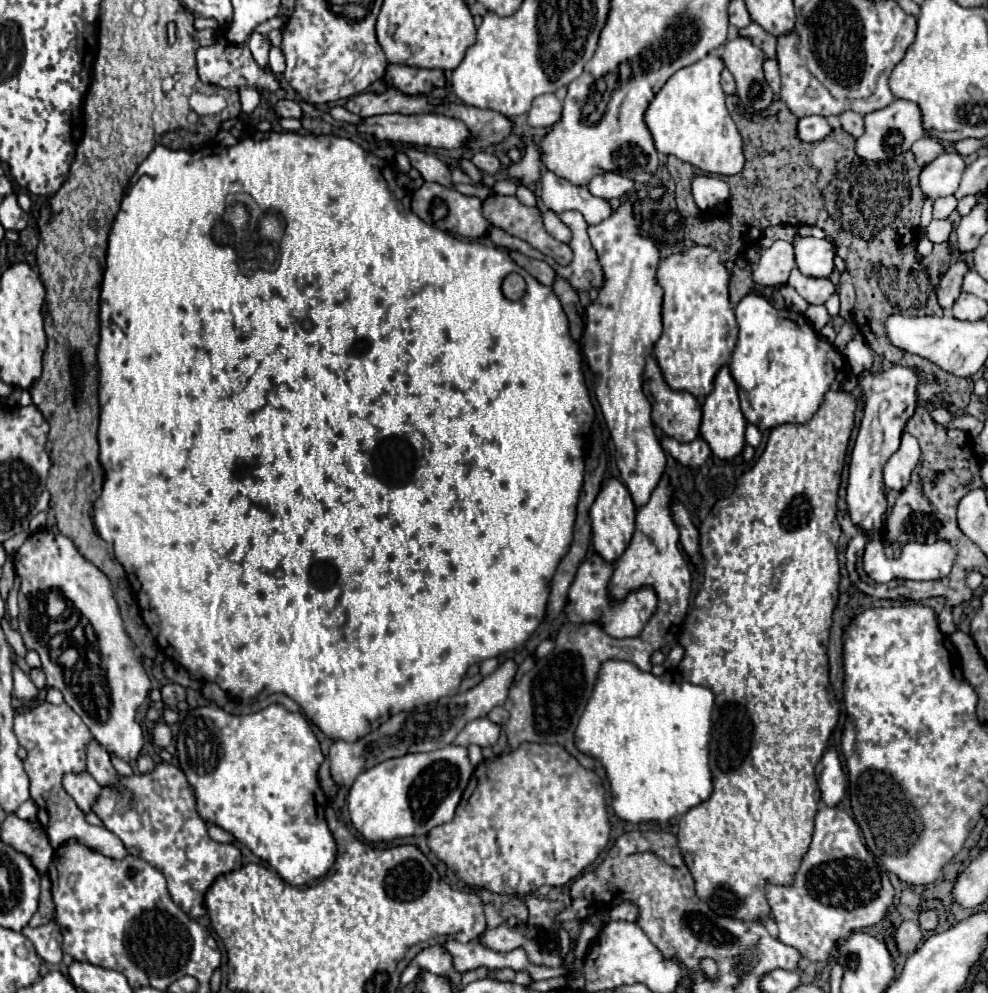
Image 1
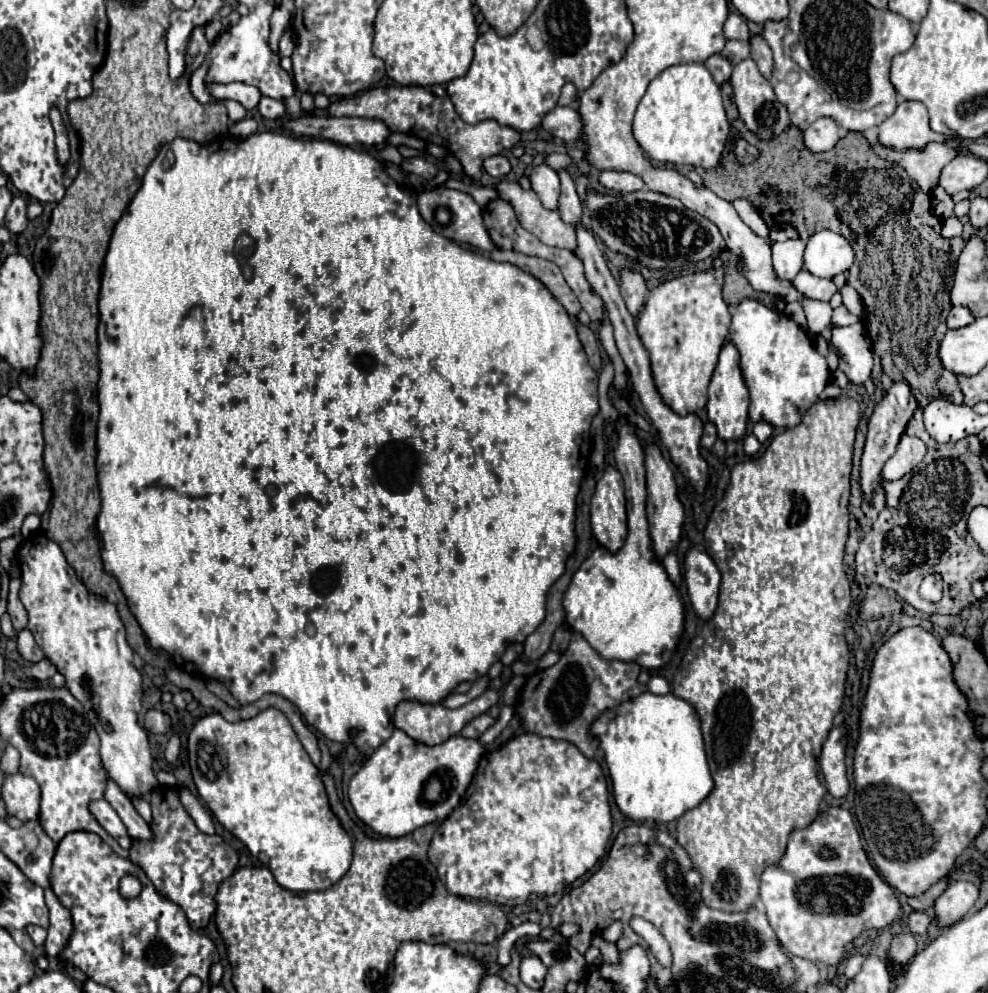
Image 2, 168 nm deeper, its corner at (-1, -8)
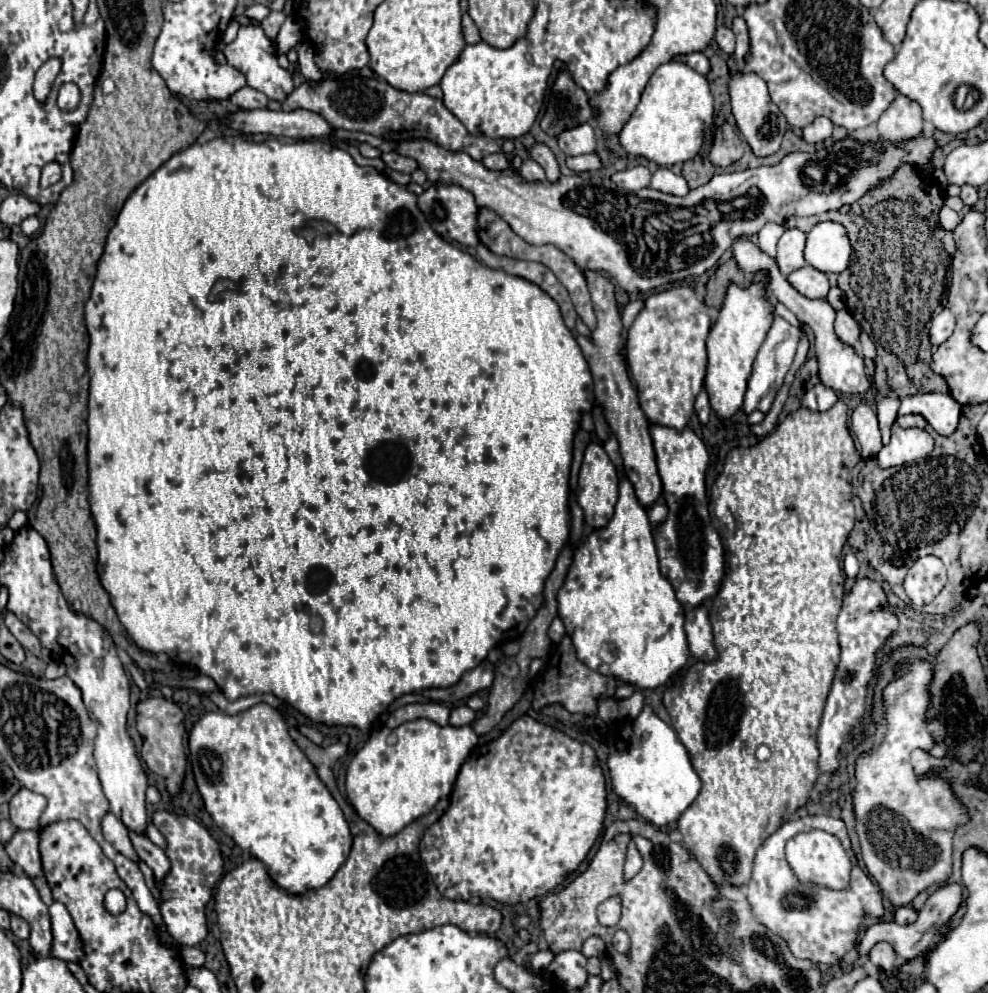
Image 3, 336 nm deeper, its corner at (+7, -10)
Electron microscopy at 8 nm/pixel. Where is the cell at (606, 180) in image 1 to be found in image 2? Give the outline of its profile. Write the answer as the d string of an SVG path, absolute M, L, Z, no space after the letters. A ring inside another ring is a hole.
M606 170L600 176L600 184L608 190L616 192L636 192L646 188L644 180L640 176L634 176L630 172L618 172L618 170Z

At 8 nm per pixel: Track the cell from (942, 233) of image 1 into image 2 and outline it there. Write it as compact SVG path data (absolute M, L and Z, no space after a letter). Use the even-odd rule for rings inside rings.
M956 216L946 218L944 226L942 226L942 236L952 238L952 236L960 236L960 234L962 234L962 222Z

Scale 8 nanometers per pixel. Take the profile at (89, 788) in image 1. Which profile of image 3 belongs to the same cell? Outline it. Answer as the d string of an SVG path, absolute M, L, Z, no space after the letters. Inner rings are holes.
M108 812L108 814L102 818L102 834L104 834L104 838L106 838L120 854L124 854L126 858L138 862L138 854L134 852L134 848L132 848L132 844L130 844L126 826L124 826L112 812Z

